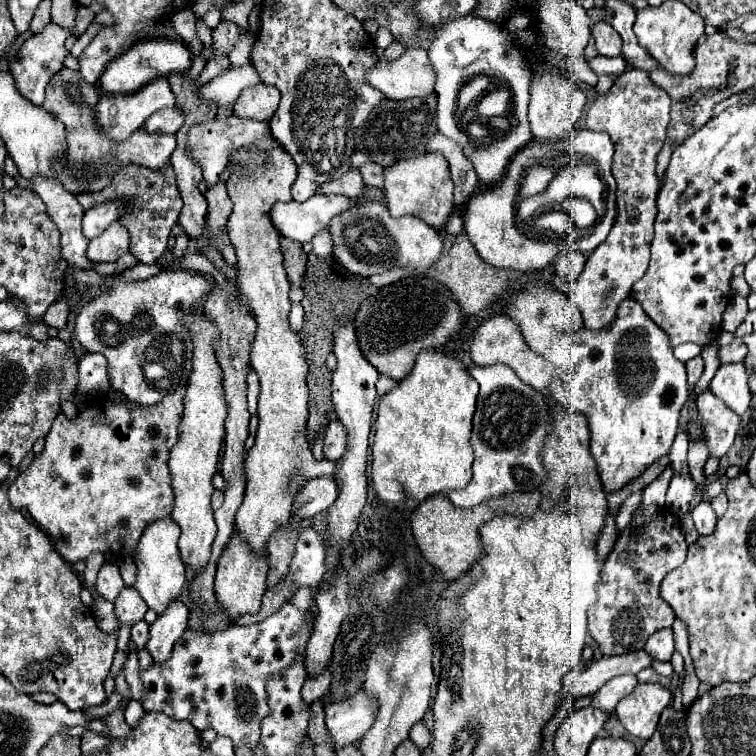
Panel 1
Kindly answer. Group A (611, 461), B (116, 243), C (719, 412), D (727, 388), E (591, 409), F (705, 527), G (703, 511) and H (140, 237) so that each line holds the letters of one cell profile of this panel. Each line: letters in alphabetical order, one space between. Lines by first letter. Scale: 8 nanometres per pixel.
A E
B
C
D
F G
H

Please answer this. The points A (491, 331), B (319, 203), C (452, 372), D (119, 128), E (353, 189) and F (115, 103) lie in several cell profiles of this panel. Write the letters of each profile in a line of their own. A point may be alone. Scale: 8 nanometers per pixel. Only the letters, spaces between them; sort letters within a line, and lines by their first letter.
A
B
C
D F
E

